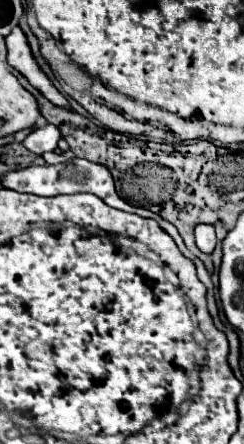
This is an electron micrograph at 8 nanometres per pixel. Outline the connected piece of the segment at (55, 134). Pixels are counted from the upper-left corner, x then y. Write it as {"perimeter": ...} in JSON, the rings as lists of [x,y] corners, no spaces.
{"perimeter":[[[46,125],[46,127],[40,127],[40,129],[34,129],[26,139],[24,139],[24,145],[28,151],[36,153],[36,155],[42,155],[46,151],[54,151],[58,147],[58,141],[62,139],[62,133],[58,131],[58,127],[54,125]]]}

